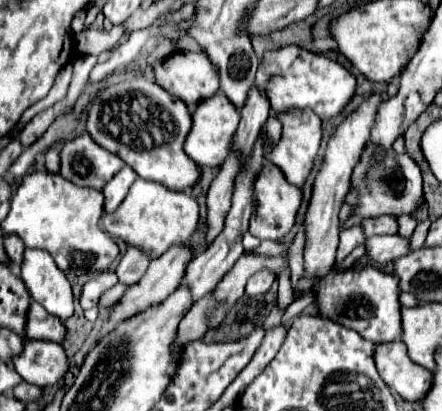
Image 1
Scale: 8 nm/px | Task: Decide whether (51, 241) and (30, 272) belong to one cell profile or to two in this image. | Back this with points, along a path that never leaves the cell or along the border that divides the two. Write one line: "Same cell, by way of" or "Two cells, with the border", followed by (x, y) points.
Two cells, with the border (26, 249), (46, 250), (53, 257), (53, 260), (55, 261), (57, 268), (59, 268), (61, 272), (64, 272), (68, 275)

